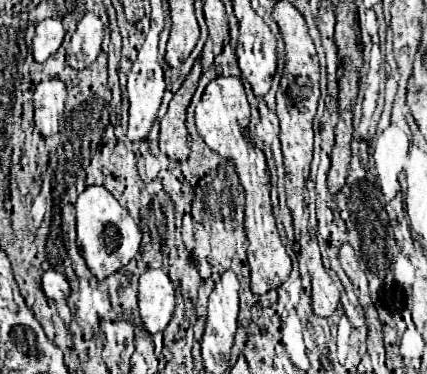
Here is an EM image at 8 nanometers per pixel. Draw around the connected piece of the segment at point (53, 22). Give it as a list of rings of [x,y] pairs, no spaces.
[[[50,17],[50,19],[40,21],[36,25],[36,33],[32,41],[34,61],[44,63],[50,55],[58,51],[58,47],[62,45],[62,39],[64,39],[64,27],[62,27],[60,17]]]

